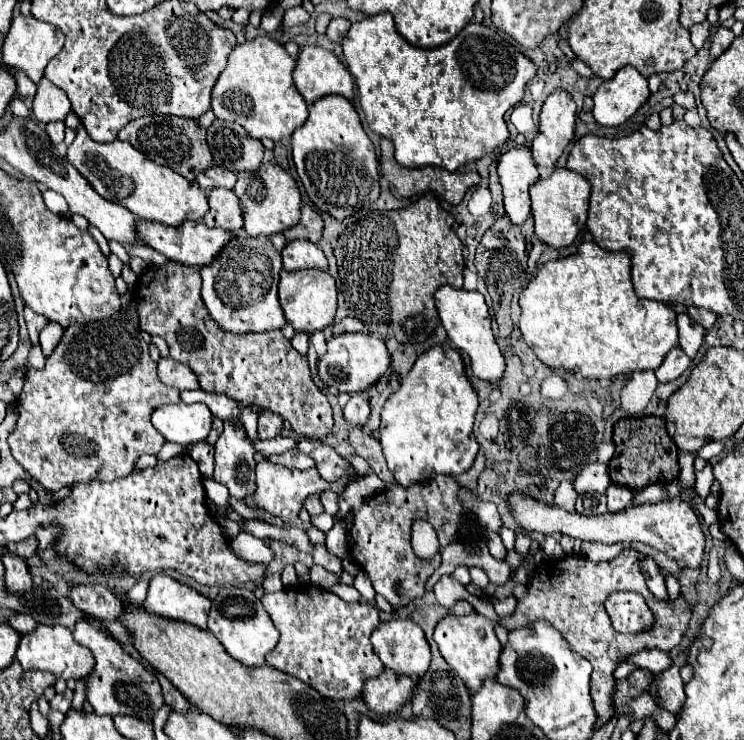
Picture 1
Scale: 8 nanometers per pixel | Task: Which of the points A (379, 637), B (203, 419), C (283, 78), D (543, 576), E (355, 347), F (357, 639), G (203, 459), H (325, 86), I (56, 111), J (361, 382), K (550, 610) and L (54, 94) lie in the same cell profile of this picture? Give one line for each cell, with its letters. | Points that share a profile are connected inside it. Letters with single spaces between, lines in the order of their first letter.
A
B
C
D K
E J
F
G
H
I L

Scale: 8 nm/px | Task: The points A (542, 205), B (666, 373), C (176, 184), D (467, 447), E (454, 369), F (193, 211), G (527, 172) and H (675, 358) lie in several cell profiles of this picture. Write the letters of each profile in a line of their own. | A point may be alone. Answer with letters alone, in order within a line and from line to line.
A
B H
C F
D E
G

